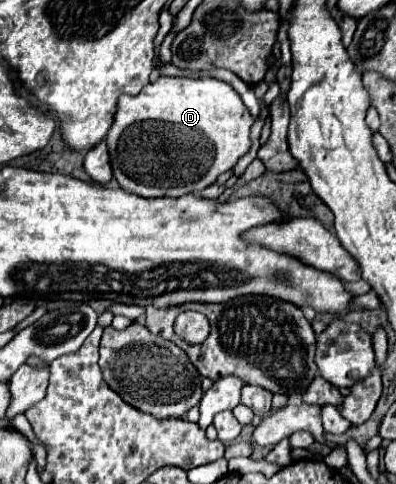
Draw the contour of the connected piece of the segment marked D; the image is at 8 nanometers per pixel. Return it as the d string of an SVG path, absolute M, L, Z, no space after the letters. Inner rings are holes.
M158 76L158 78L156 78L156 80L154 80L154 82L150 82L150 84L148 84L148 86L146 86L146 88L142 88L142 92L140 92L140 94L138 94L138 96L122 96L122 98L120 98L120 100L118 100L118 110L116 110L116 116L114 116L114 124L112 124L112 128L110 128L110 132L108 132L108 138L106 138L106 140L108 140L108 150L110 150L110 156L112 156L112 166L114 166L114 168L112 168L112 170L114 170L114 176L116 176L116 180L118 180L118 184L120 184L120 186L122 186L122 188L124 188L124 190L126 190L126 192L132 192L132 194L138 194L138 196L144 196L144 198L158 198L158 196L184 196L184 194L200 194L200 192L202 192L202 190L204 190L204 188L208 188L208 186L212 186L212 184L214 184L214 182L216 182L216 178L218 178L218 176L220 176L220 174L224 174L224 172L226 172L226 170L230 170L230 168L234 168L234 166L236 166L236 162L238 162L238 160L240 160L240 158L242 158L242 156L244 156L244 154L246 154L246 152L248 152L248 150L250 150L250 144L252 144L252 142L250 142L250 128L252 128L252 124L254 124L254 118L252 118L252 116L250 116L250 112L248 112L248 108L246 108L246 106L244 106L244 102L242 102L242 98L240 98L240 96L238 96L238 92L236 92L236 90L234 90L234 88L232 88L232 86L230 86L230 84L226 84L226 82L222 82L222 80L216 80L216 78L210 78L210 76L206 76L206 78L170 78L170 76ZM128 144L130 144L130 150L132 150L132 148L134 148L134 144L136 144L136 146L138 146L138 150L140 150L140 152L142 152L142 154L144 154L144 156L140 156L140 154L138 154L138 152L134 152L134 154L130 154L130 156L128 156ZM136 158L138 158L138 160L142 160L142 162L144 162L144 164L134 164L134 166L144 166L144 168L142 168L142 170L126 170L126 168L128 168L128 166L130 166L130 164L132 164L132 160L136 160Z

